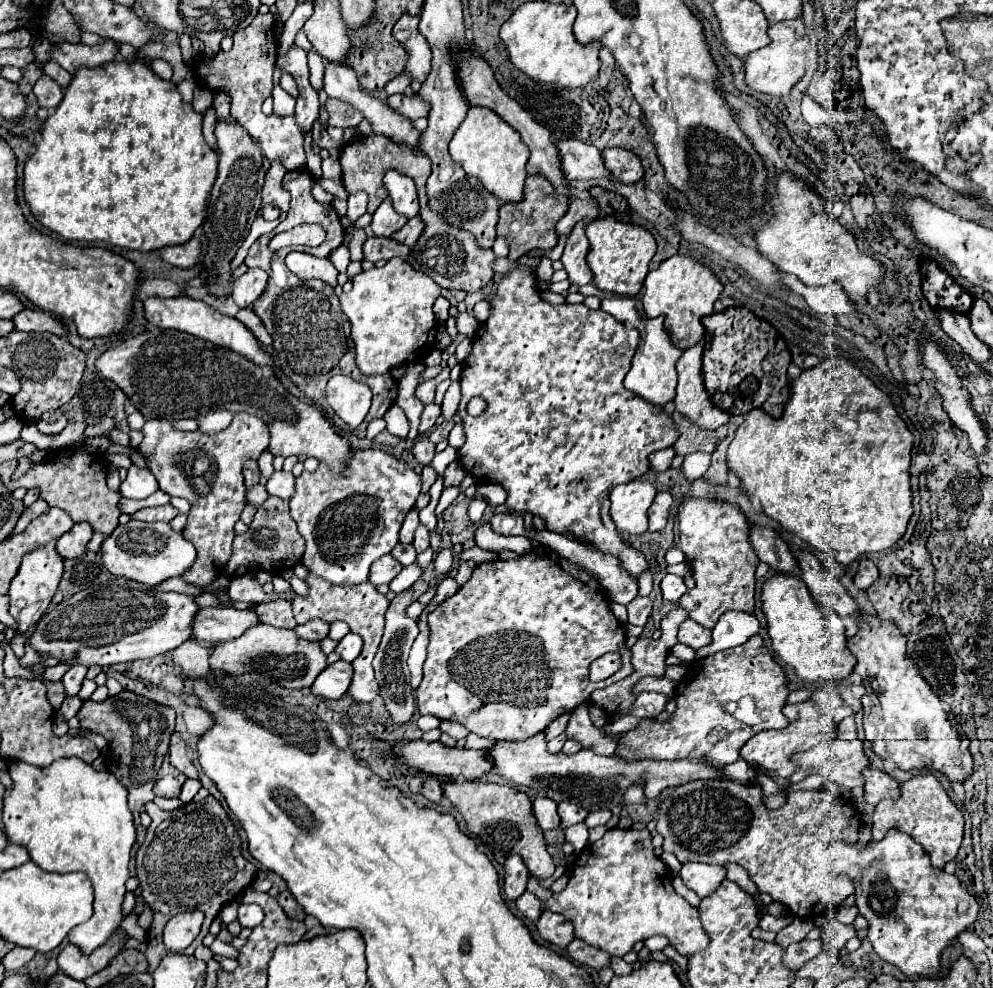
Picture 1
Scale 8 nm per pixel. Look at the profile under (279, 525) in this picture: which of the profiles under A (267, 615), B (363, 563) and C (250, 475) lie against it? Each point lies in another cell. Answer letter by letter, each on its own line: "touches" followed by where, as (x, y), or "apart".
A: apart
B: touches (297, 529)
C: apart

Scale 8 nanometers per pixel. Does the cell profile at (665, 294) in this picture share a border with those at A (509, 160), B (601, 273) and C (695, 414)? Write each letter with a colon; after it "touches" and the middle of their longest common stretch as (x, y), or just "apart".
A: apart
B: touches (644, 280)
C: touches (692, 345)

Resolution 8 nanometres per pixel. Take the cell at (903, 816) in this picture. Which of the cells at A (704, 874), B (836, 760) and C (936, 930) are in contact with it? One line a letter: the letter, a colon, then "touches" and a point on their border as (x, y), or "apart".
A: apart
B: apart
C: touches (914, 840)

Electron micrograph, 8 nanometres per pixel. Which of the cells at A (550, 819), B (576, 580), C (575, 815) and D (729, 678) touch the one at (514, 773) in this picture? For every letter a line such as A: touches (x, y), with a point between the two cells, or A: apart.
A: touches (547, 797)
B: touches (520, 739)
C: touches (574, 803)
D: touches (669, 759)

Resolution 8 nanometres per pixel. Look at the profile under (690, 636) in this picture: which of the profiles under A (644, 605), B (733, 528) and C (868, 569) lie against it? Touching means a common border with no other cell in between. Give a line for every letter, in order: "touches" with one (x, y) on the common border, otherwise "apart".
A: apart
B: touches (699, 623)
C: apart

